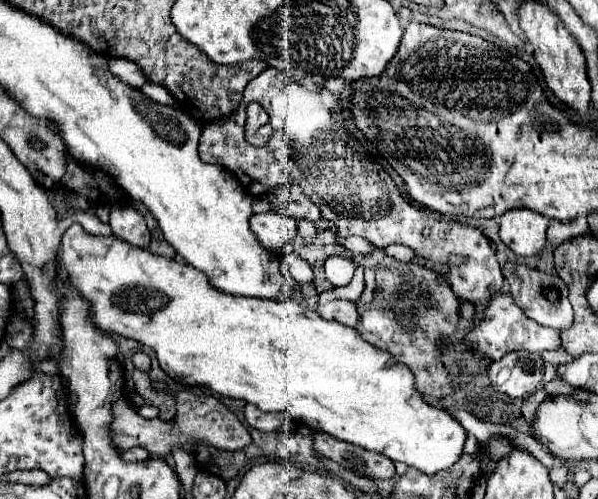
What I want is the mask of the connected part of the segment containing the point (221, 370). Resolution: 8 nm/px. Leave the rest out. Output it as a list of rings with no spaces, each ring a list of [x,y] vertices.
[[[76,223],[70,225],[66,229],[64,237],[62,237],[62,267],[68,273],[70,281],[74,281],[74,287],[80,287],[80,291],[86,295],[86,299],[90,299],[92,311],[94,311],[94,321],[96,321],[96,325],[104,333],[124,335],[124,337],[140,341],[142,345],[152,347],[156,351],[160,367],[172,379],[176,379],[176,381],[180,381],[184,385],[190,385],[190,387],[202,385],[202,387],[212,389],[218,395],[234,397],[234,399],[244,399],[246,403],[252,403],[252,405],[256,405],[262,411],[282,411],[282,413],[288,413],[292,419],[296,419],[296,421],[300,421],[304,425],[310,425],[310,427],[314,427],[318,431],[324,431],[324,433],[332,435],[338,441],[346,441],[346,443],[358,445],[362,449],[382,453],[388,459],[402,461],[408,467],[414,467],[414,469],[418,469],[418,471],[422,471],[426,475],[434,475],[436,471],[450,469],[460,459],[460,455],[462,455],[462,449],[464,449],[464,443],[466,443],[466,429],[452,415],[448,415],[446,409],[434,407],[434,405],[424,401],[424,397],[416,389],[416,377],[414,377],[414,373],[410,371],[408,365],[396,361],[392,353],[388,353],[384,349],[378,349],[378,347],[370,345],[368,341],[364,341],[356,329],[346,327],[342,323],[326,321],[326,319],[322,319],[318,315],[318,311],[314,311],[310,307],[304,307],[304,305],[298,305],[294,299],[280,299],[280,301],[268,299],[266,301],[266,299],[236,297],[236,295],[222,293],[222,291],[210,287],[208,279],[198,269],[194,269],[194,267],[190,267],[186,263],[180,263],[176,259],[168,259],[164,255],[156,255],[156,253],[152,253],[148,249],[138,249],[138,247],[118,239],[118,237],[90,235],[90,233],[86,233],[82,229],[80,223],[78,225]]]

